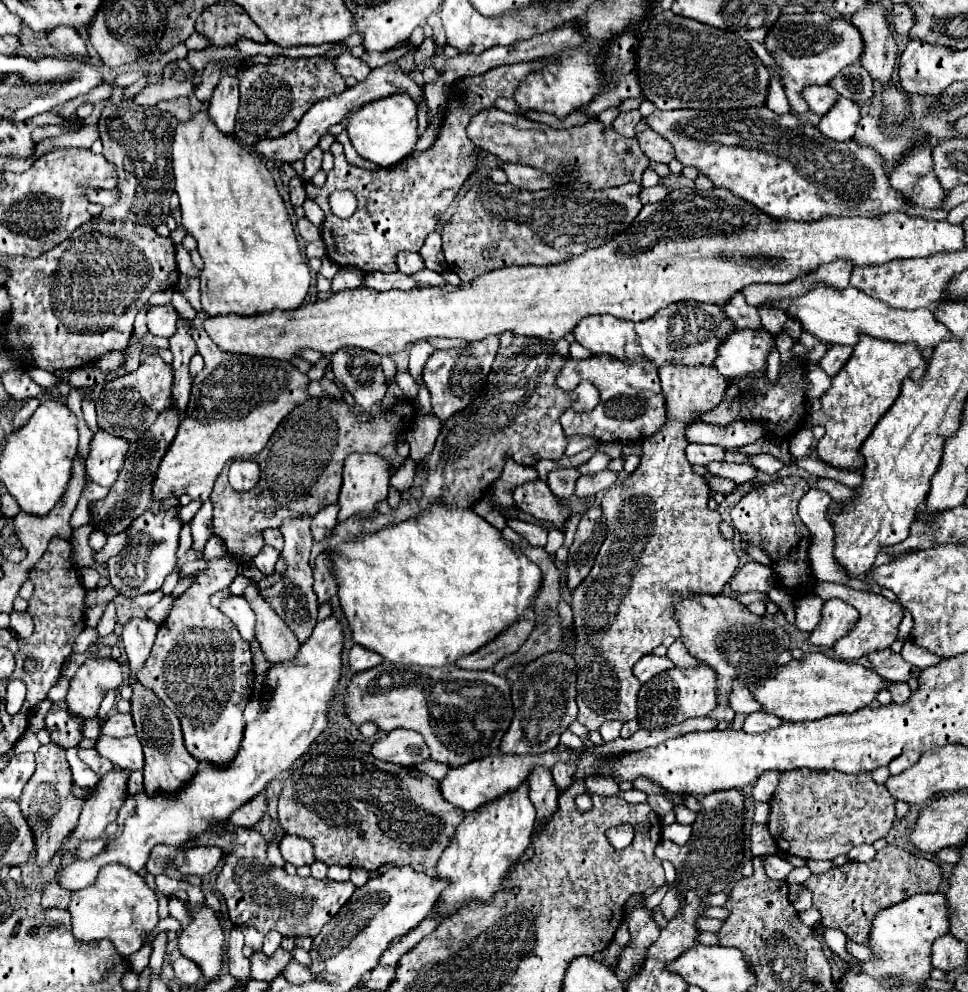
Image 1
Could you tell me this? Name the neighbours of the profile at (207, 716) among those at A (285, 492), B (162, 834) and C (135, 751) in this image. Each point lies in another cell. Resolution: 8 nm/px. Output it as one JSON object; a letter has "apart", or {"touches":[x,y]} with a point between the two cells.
{"A":{"touches":[232,558]},"B":{"touches":[235,756]},"C":"apart"}

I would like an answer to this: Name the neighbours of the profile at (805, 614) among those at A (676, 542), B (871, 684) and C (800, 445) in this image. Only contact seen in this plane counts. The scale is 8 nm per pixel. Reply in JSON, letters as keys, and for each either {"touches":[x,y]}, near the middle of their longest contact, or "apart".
{"A":"apart","B":"apart","C":"apart"}

